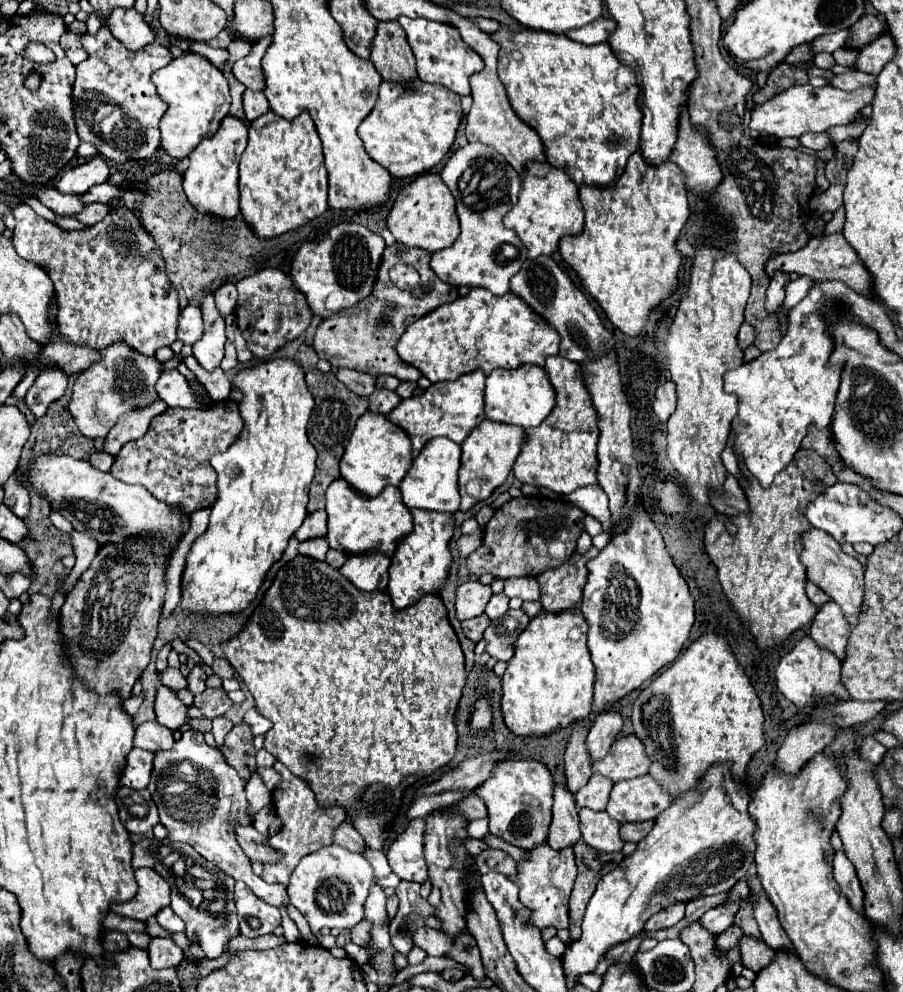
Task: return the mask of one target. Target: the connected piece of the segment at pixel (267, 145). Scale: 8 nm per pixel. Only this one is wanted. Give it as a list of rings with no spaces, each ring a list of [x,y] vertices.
[[[267,112],[251,122],[249,144],[239,160],[239,192],[243,220],[263,240],[305,226],[329,208],[321,140],[307,112],[291,122]]]

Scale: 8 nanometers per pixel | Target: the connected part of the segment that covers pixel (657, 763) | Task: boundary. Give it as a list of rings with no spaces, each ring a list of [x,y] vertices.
[[[717,634],[699,636],[671,666],[667,666],[657,678],[651,680],[645,690],[641,690],[639,698],[633,704],[631,722],[635,734],[641,738],[649,758],[653,760],[649,774],[659,784],[663,784],[671,798],[677,798],[683,792],[691,790],[713,762],[731,760],[733,778],[743,778],[751,756],[765,744],[763,710],[755,688],[751,686],[743,668],[737,664],[727,640]]]

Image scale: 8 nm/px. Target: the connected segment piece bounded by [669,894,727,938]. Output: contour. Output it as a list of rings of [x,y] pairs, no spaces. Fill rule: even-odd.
[[[715,894],[715,896],[709,896],[709,898],[691,900],[691,902],[687,904],[685,918],[683,918],[677,926],[673,926],[673,928],[669,930],[669,938],[677,938],[677,936],[679,936],[679,932],[681,932],[685,926],[689,926],[691,922],[699,920],[699,916],[703,916],[703,912],[705,912],[705,910],[711,910],[711,908],[715,908],[715,906],[723,904],[723,902],[725,902],[725,898],[727,898],[727,894]]]

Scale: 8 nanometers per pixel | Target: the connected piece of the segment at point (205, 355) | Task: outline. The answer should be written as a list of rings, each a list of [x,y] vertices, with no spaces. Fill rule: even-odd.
[[[207,292],[201,298],[201,312],[205,320],[205,332],[203,332],[203,338],[193,346],[193,356],[197,358],[201,368],[213,370],[223,360],[223,344],[227,340],[225,322],[215,308],[213,292]]]

